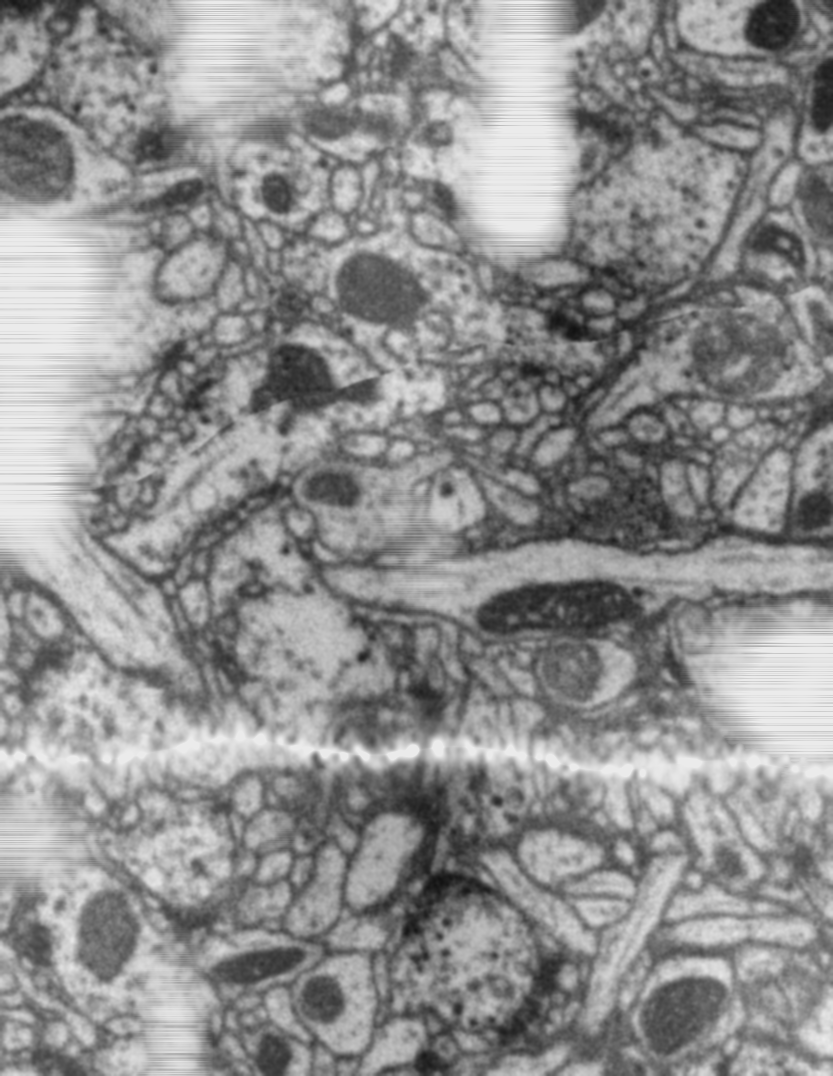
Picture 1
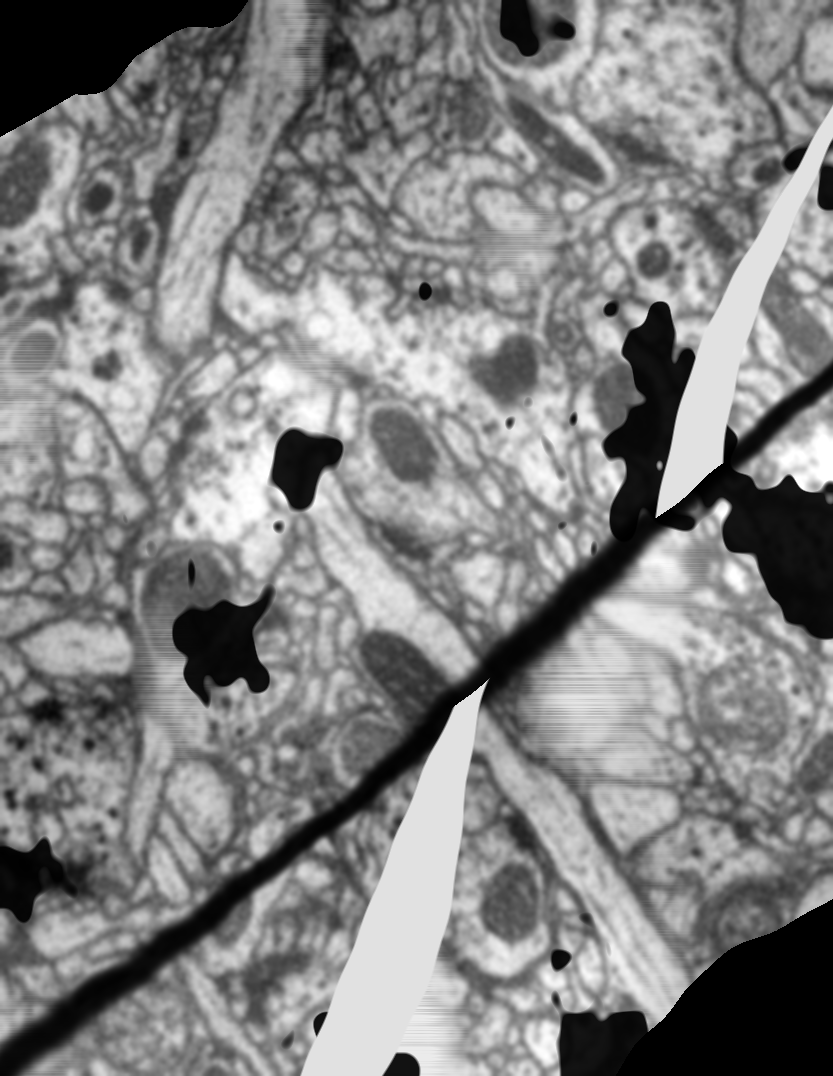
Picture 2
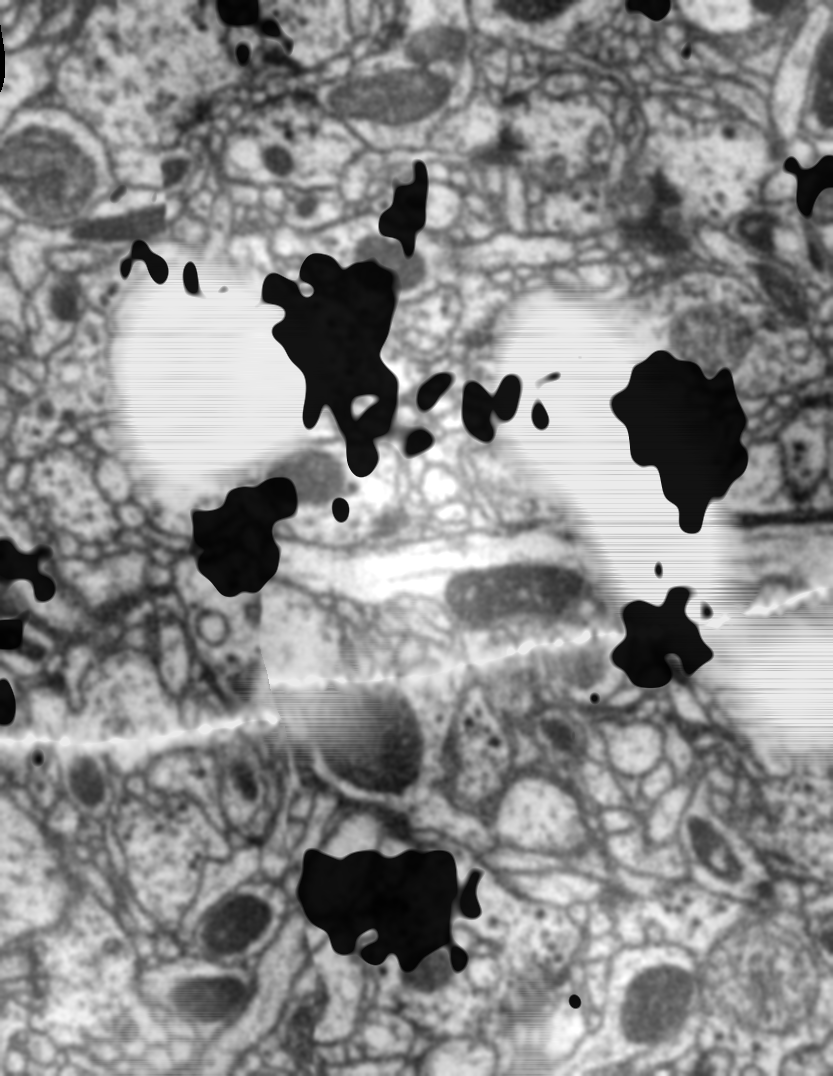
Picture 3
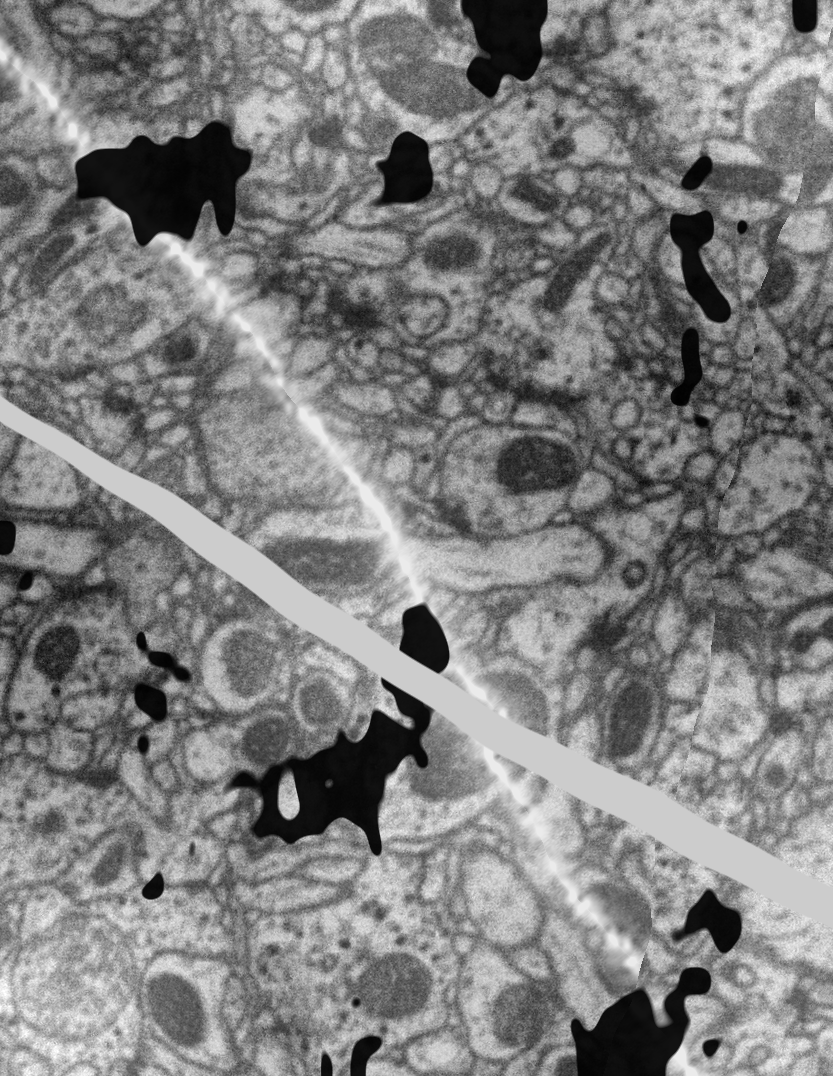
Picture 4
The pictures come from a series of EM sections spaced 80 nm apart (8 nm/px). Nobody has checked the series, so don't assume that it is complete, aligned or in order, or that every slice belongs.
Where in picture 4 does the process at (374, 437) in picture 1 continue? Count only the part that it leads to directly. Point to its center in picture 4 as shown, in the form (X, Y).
(530, 414)

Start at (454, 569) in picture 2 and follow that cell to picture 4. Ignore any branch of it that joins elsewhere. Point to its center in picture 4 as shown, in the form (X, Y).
(398, 467)

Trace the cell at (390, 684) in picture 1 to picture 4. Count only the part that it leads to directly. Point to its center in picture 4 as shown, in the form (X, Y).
(556, 620)

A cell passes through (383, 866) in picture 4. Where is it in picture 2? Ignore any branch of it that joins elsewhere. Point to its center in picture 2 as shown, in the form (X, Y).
(15, 762)

